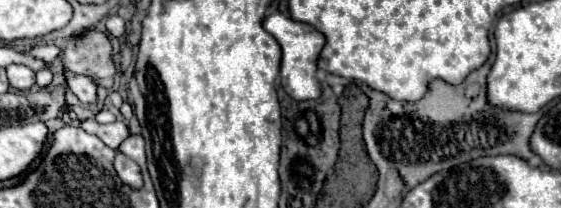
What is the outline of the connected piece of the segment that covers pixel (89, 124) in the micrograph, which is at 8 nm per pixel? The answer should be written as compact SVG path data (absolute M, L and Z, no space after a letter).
M87 119L81 123L81 127L87 131L87 133L93 133L97 135L105 145L109 145L111 149L119 149L119 145L129 137L129 129L125 127L123 121L115 121L115 123L109 123L109 125L99 125L95 119Z

